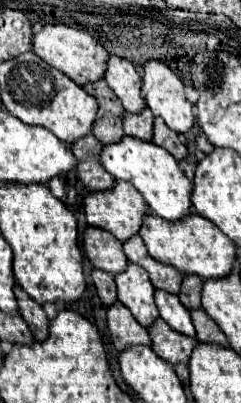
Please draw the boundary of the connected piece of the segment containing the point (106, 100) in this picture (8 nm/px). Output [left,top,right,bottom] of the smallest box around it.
[82,80,124,142]

